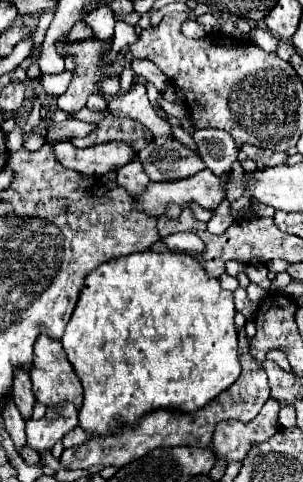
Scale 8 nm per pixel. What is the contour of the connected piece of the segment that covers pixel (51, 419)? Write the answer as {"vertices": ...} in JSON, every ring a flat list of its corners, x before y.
{"vertices":[[72,404,52,406,52,408,48,408,48,412,42,420,26,422,26,434,28,434,26,446,36,450,38,454,44,454,44,452,52,450,52,446,58,440,62,440,62,436,76,426,78,426,78,412]]}

